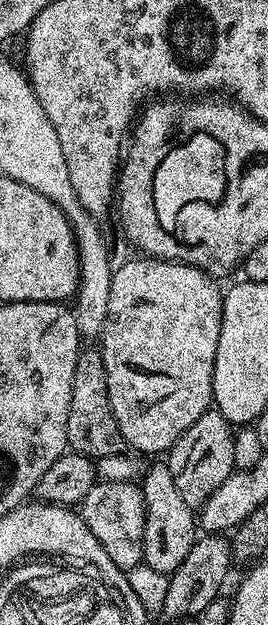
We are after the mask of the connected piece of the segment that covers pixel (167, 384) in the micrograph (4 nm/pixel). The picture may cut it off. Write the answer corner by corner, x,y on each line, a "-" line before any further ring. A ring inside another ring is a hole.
150,256
138,257
124,266
114,267
101,349
109,404
124,443
143,456
162,455
206,410
212,409
213,368
217,360
217,340
221,336
224,291
219,290
215,283
218,281
212,275
196,266

